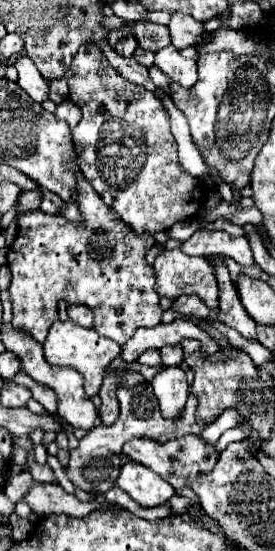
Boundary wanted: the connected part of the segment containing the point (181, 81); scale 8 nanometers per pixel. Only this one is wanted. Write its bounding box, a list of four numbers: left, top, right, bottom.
[155,46,197,88]

